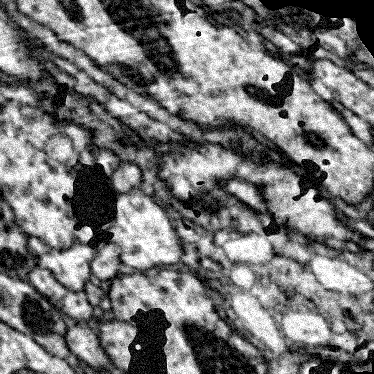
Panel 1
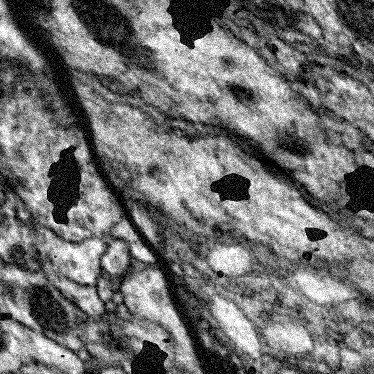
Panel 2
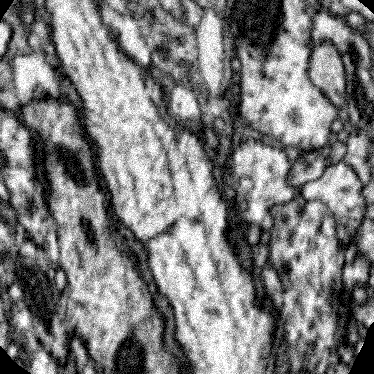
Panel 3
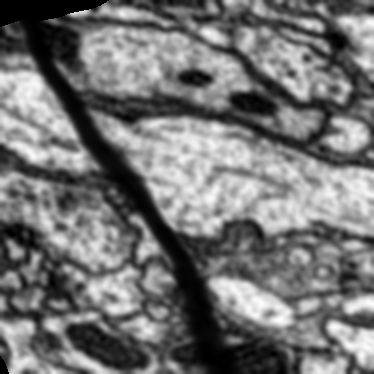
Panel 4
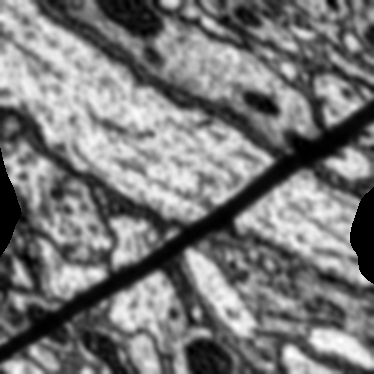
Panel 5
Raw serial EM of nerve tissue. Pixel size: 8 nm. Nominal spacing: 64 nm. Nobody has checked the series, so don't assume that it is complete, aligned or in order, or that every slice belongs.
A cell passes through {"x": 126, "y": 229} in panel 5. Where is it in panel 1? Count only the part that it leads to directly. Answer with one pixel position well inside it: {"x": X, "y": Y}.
{"x": 141, "y": 228}

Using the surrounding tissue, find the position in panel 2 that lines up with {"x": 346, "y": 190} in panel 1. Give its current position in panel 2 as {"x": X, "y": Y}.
{"x": 332, "y": 198}

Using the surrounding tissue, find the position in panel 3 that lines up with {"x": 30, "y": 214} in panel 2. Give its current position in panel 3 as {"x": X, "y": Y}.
{"x": 342, "y": 251}

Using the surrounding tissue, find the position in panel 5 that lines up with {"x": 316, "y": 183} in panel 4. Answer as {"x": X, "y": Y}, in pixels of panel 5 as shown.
{"x": 307, "y": 198}

